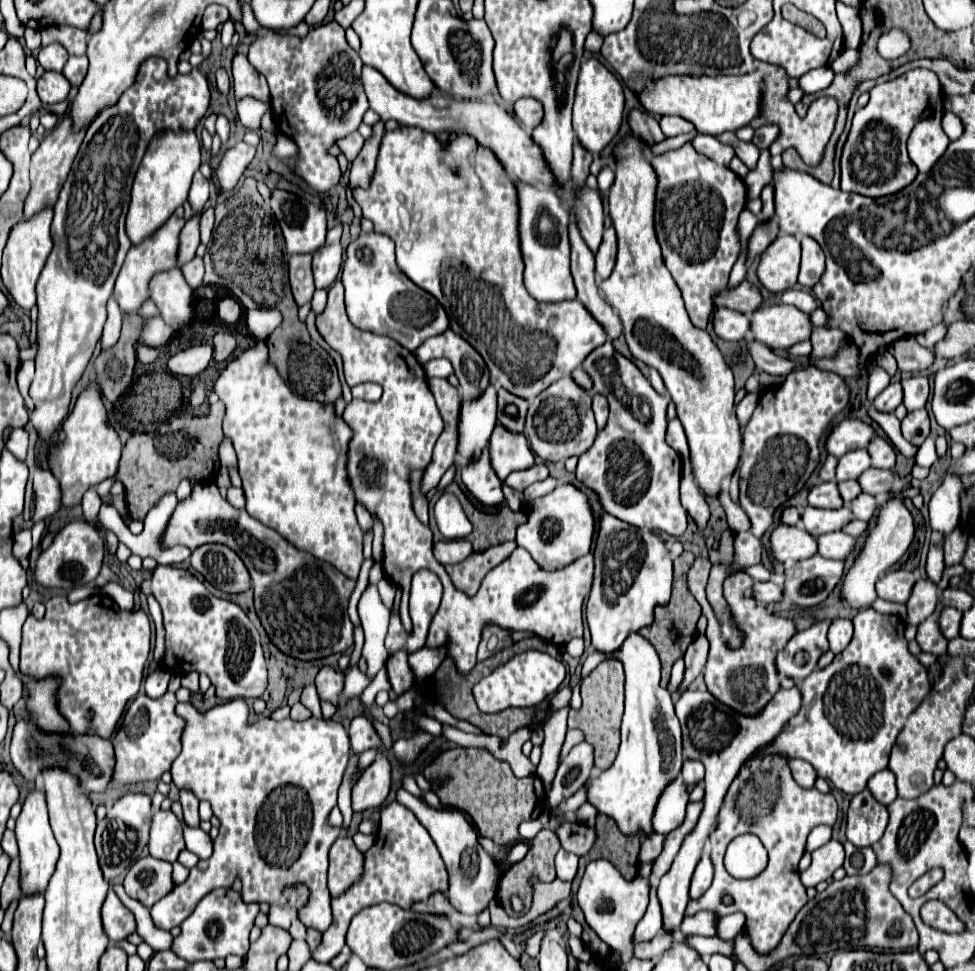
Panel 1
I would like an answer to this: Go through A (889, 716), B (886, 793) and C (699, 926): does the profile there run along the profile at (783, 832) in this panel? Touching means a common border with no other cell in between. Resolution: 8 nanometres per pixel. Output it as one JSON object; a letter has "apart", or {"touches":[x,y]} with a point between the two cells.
{"A":{"touches":[775,756]},"B":"apart","C":{"touches":[704,909]}}

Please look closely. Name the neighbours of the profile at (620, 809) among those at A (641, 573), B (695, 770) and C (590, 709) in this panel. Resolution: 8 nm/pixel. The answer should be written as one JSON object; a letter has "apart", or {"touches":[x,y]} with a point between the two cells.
{"A":{"touches":[623,642]},"B":{"touches":[680,767]},"C":{"touches":[620,723]}}

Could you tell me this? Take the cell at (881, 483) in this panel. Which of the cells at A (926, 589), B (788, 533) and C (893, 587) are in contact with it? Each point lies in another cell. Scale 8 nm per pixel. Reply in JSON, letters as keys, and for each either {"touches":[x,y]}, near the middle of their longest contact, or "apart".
{"A":"apart","B":"apart","C":"apart"}

